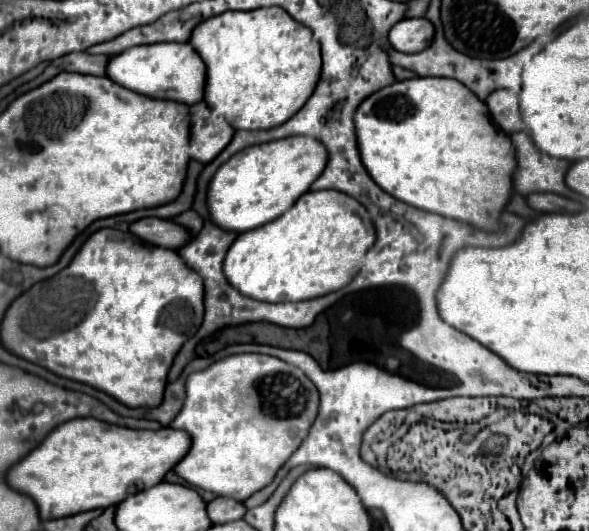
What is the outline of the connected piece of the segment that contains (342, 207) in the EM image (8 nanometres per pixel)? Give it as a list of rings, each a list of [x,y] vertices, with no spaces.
[[[336,190],[306,192],[280,218],[242,232],[226,254],[224,274],[236,290],[254,300],[310,300],[348,286],[374,242],[374,222],[352,196]]]

